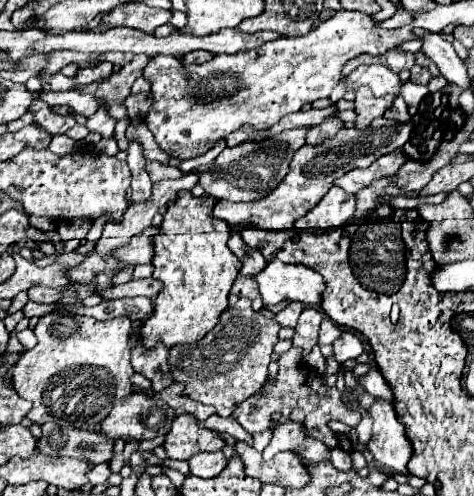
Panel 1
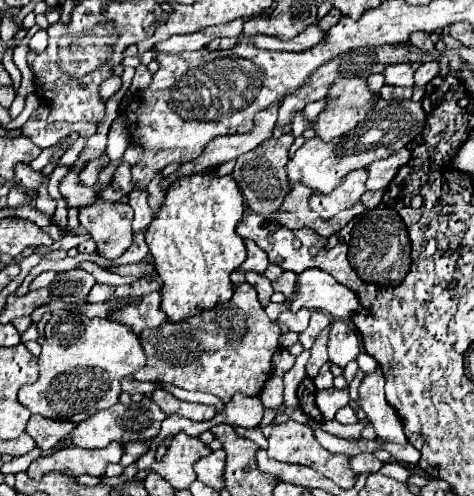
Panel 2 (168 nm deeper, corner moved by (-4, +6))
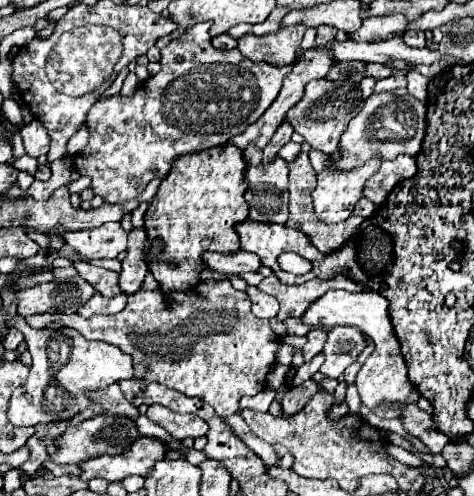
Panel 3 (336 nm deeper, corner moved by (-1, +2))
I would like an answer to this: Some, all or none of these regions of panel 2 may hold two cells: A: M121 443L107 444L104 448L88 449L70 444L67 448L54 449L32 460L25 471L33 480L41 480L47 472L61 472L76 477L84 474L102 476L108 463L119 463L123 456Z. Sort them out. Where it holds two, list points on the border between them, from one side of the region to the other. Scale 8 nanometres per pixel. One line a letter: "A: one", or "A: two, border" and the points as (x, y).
A: one

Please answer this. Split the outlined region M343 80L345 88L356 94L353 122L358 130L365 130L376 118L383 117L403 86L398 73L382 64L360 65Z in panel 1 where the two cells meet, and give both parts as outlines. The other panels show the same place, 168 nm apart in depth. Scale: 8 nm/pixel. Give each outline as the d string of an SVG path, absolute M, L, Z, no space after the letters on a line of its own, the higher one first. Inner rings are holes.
M382 64L360 65L348 77L343 77L345 88L355 92L362 86L368 86L373 97L399 95L403 83L398 73L392 72Z
M368 86L356 89L356 97L353 100L355 121L354 126L358 130L365 130L379 117L383 117L384 112L392 106L395 95L388 94L385 97L373 97L373 92Z

